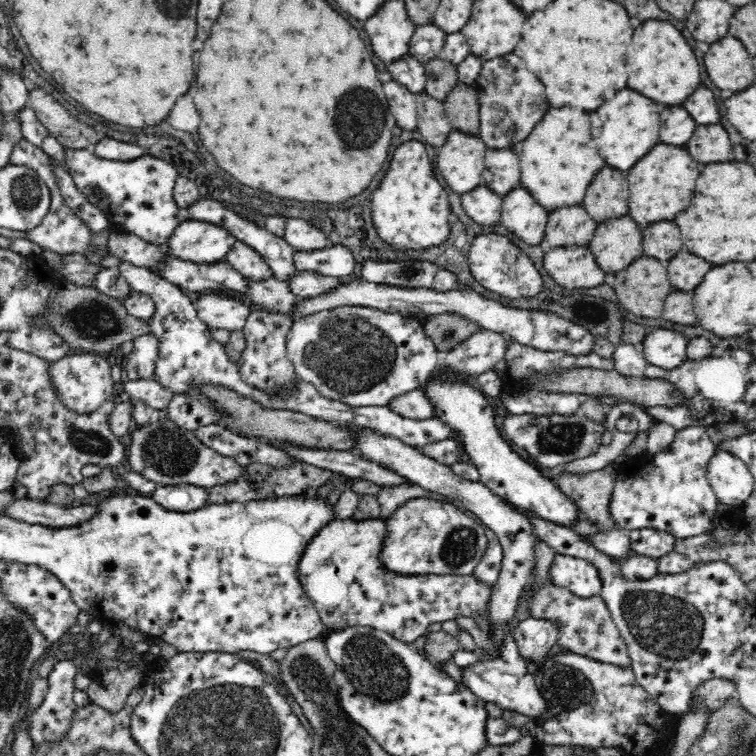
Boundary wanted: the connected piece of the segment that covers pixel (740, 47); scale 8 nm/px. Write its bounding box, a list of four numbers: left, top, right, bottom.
[704,36,754,90]

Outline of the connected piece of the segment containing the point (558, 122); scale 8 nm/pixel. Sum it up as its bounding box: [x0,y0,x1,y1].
[514,106,604,208]

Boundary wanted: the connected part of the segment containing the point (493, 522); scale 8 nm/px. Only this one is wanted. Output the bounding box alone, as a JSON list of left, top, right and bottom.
[352,428,542,626]

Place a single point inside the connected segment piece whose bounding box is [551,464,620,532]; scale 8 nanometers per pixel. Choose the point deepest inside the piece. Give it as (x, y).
(591, 491)

